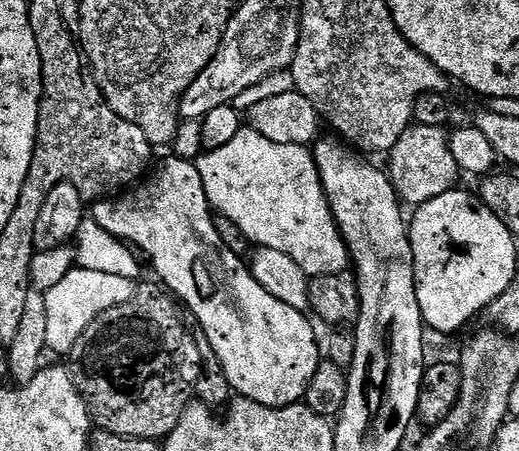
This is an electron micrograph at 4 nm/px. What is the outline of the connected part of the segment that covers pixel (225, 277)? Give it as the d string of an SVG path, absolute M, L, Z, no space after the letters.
M192 159L165 160L161 164L161 172L155 172L156 171L144 182L138 183L132 190L118 195L116 198L106 198L96 201L91 208L92 220L98 223L103 230L107 230L108 234L113 234L115 238L124 241L134 249L140 250L139 248L142 248L142 250L149 255L149 260L153 263L153 268L157 271L158 278L166 284L162 285L164 285L186 309L189 307L190 310L193 311L193 316L197 319L198 326L201 327L201 329L199 329L200 335L205 336L207 342L211 342L211 350L215 350L215 354L223 366L223 374L227 374L227 382L232 386L234 393L236 393L238 397L250 400L251 402L259 402L268 408L286 408L288 404L298 403L298 401L304 397L307 386L311 382L315 370L321 365L323 359L323 348L320 343L317 345L317 332L313 329L314 321L310 319L305 312L300 312L291 306L286 306L284 302L279 302L279 298L267 294L267 290L263 290L263 286L259 286L259 282L255 282L250 265L246 263L246 261L244 264L244 262L241 261L242 257L238 255L238 253L231 251L223 242L223 238L219 238L219 230L215 230L215 226L213 225L214 213L211 211L211 205L205 193L203 178L199 174L196 163L194 163Z

